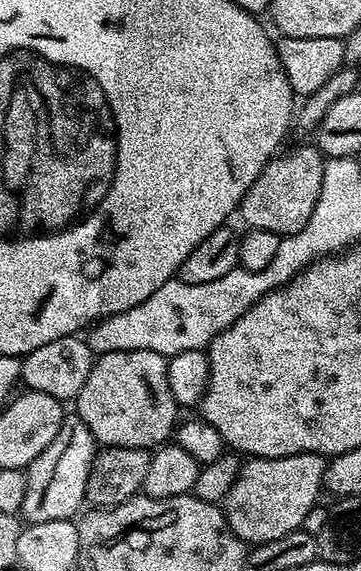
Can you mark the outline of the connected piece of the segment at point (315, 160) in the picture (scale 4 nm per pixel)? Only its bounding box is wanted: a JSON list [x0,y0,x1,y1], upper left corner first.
[240,143,326,239]

